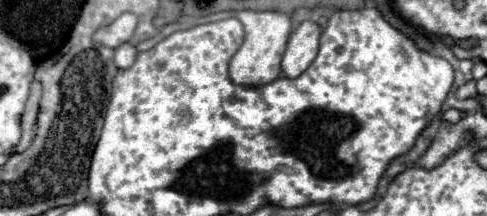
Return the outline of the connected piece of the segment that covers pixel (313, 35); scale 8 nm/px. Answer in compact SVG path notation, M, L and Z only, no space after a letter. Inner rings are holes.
M305 20L293 30L293 34L289 36L287 52L281 62L281 70L287 78L297 78L309 68L309 64L317 56L319 38L321 38L321 28L313 20Z

